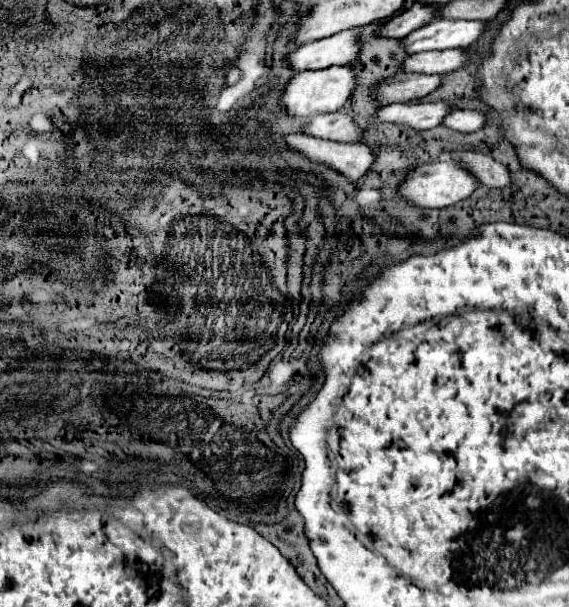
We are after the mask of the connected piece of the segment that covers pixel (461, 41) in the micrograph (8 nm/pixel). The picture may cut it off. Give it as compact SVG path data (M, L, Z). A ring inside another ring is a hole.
M434 20L406 38L402 38L402 46L408 54L424 52L424 50L448 50L448 48L468 48L478 42L488 22L476 20Z

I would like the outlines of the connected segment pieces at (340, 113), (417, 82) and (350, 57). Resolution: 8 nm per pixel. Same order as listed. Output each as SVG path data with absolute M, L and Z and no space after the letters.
M344 108L336 110L332 114L312 118L304 126L302 132L316 136L316 138L336 140L336 142L356 142L356 140L362 140L362 136L364 136L364 130L360 130L354 124L354 118Z
M400 72L392 80L382 82L378 94L384 104L422 100L428 94L432 94L432 90L436 90L440 82L442 82L440 74L404 74Z
M346 30L310 44L300 46L292 54L288 54L288 62L294 70L320 70L328 66L348 66L356 62L360 56L360 38L358 30Z

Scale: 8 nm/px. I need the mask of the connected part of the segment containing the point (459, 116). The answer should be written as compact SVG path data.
M454 110L442 124L456 132L476 132L486 126L486 120L486 114L480 110Z

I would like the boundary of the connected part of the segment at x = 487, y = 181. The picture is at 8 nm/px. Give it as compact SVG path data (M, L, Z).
M462 152L458 158L484 186L494 186L494 188L512 186L512 176L508 174L508 168L496 162L492 156L480 152Z

